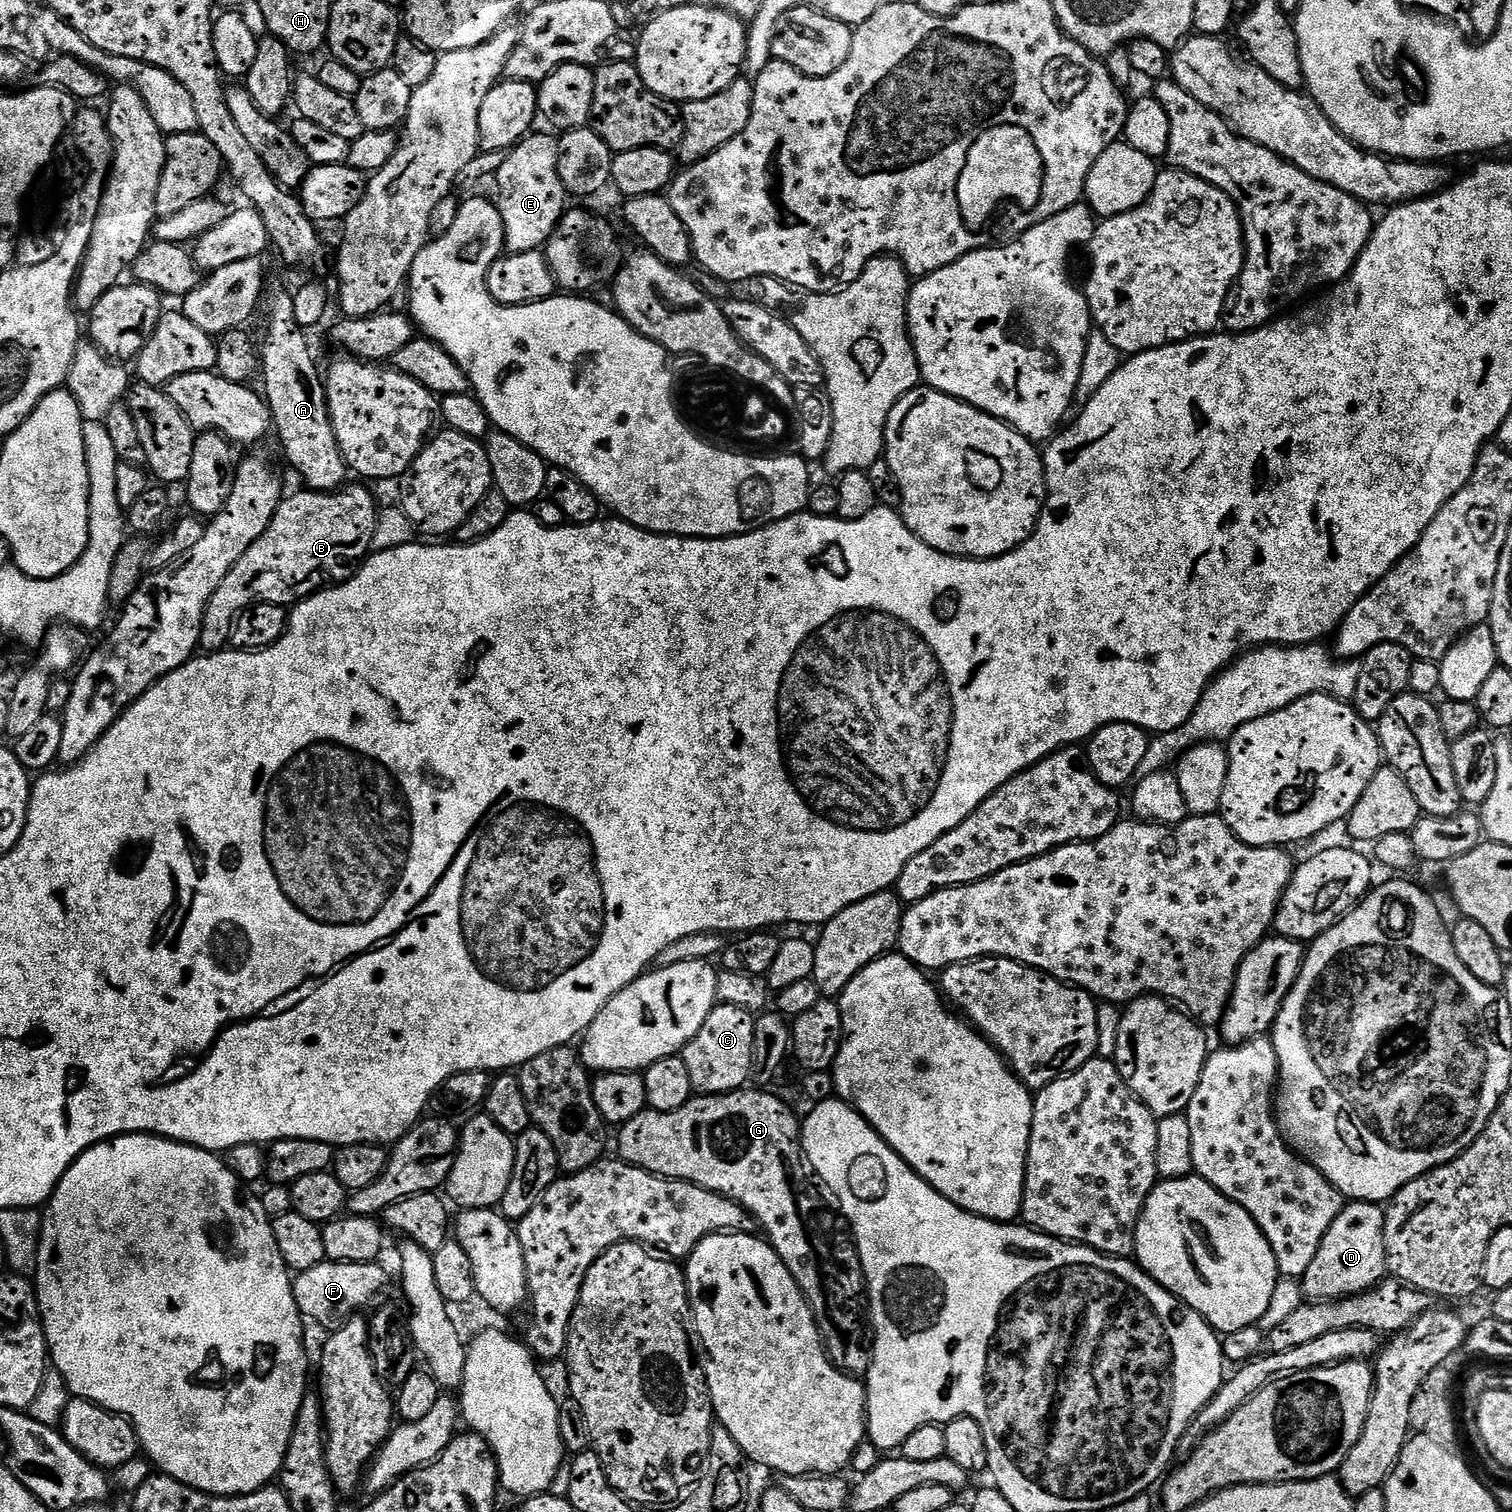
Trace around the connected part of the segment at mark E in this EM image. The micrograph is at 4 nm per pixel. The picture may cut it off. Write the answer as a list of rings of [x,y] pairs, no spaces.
[[[529,134],[508,152],[506,162],[496,172],[494,185],[500,197],[495,197],[494,203],[502,214],[502,226],[504,227],[504,247],[509,253],[514,252],[535,252],[543,249],[548,239],[554,234],[558,222],[563,218],[566,211],[564,199],[564,183],[558,174],[558,150],[556,149],[557,137],[536,136]]]

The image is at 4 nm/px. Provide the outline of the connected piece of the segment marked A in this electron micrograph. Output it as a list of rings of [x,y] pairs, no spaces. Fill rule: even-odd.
[[[269,291],[266,296],[266,308],[268,304],[268,317],[264,320],[264,344],[259,345],[258,351],[260,353],[260,370],[259,375],[264,376],[264,388],[262,387],[262,395],[268,402],[268,408],[272,412],[272,422],[274,425],[274,436],[280,439],[280,448],[284,451],[286,459],[292,463],[292,468],[305,480],[307,487],[313,492],[338,492],[341,488],[345,487],[349,483],[348,476],[350,477],[350,469],[348,463],[344,461],[344,455],[342,450],[338,446],[338,440],[334,434],[334,428],[328,417],[328,396],[324,392],[324,381],[322,379],[322,372],[316,369],[316,360],[312,357],[312,348],[308,345],[309,333],[305,329],[301,328],[298,318],[294,318],[294,295],[289,292],[272,292]]]

